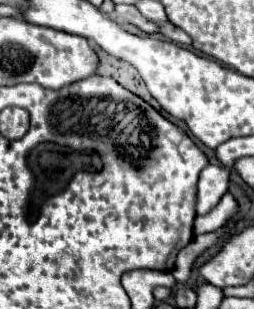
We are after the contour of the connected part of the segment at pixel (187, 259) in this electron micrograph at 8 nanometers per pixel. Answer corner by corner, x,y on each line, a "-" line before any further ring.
221,228
221,230
213,232
213,234
195,236
193,242
187,244
187,246
179,252
179,256
177,256
177,264
175,264
173,272
171,272
171,274
175,276
175,280
177,280
177,282
185,282
185,280
189,278
189,274
191,274
191,266
193,266
195,258
197,258
205,248
213,246
215,240
217,240
221,234
227,234
227,230
229,230
229,228

